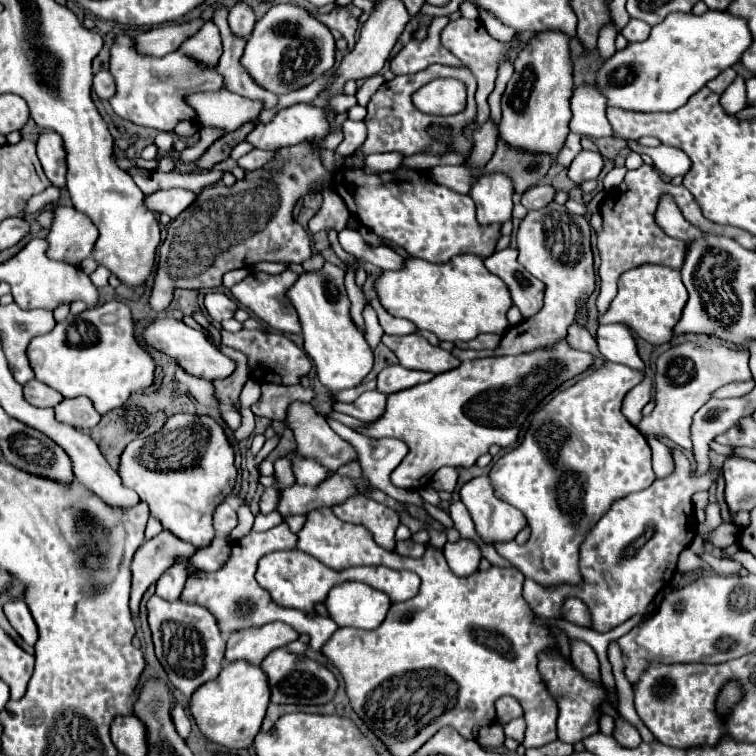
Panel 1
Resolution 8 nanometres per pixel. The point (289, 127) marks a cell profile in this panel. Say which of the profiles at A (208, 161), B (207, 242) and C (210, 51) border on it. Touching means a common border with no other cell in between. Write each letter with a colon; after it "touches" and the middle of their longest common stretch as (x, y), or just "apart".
A: touches (251, 131)
B: touches (297, 143)
C: apart

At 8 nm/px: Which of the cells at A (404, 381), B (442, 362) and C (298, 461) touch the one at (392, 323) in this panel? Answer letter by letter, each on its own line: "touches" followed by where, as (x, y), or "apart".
A: apart
B: touches (399, 334)
C: apart

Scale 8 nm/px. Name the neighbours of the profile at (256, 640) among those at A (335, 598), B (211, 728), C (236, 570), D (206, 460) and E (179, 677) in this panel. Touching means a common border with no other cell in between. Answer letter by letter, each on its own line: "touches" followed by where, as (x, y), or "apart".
A: apart
B: touches (244, 659)
C: touches (267, 623)
D: apart
E: touches (225, 649)

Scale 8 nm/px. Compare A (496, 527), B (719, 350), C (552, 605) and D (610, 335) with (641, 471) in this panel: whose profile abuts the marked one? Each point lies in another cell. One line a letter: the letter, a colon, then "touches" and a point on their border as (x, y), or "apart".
A: touches (507, 501)
B: touches (640, 431)
C: touches (583, 539)
D: touches (626, 365)

